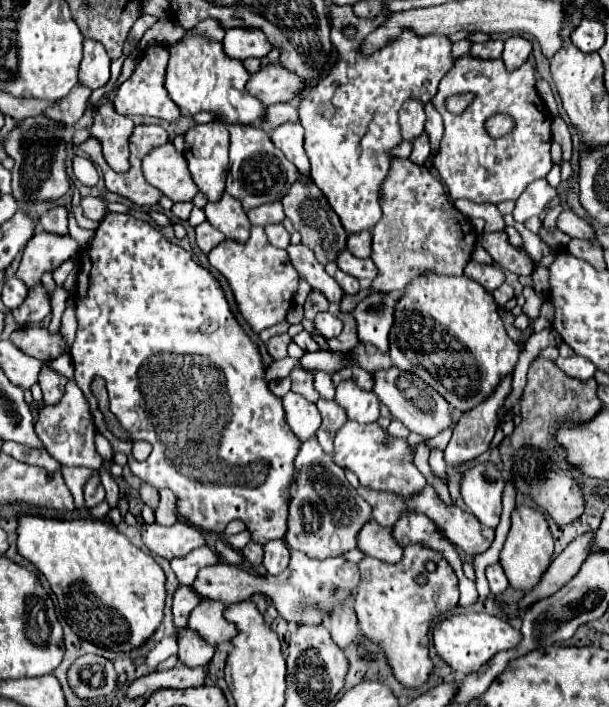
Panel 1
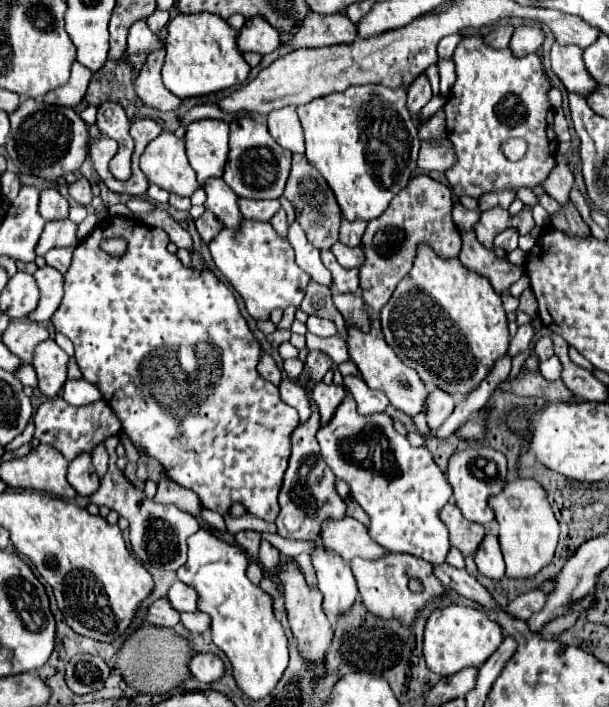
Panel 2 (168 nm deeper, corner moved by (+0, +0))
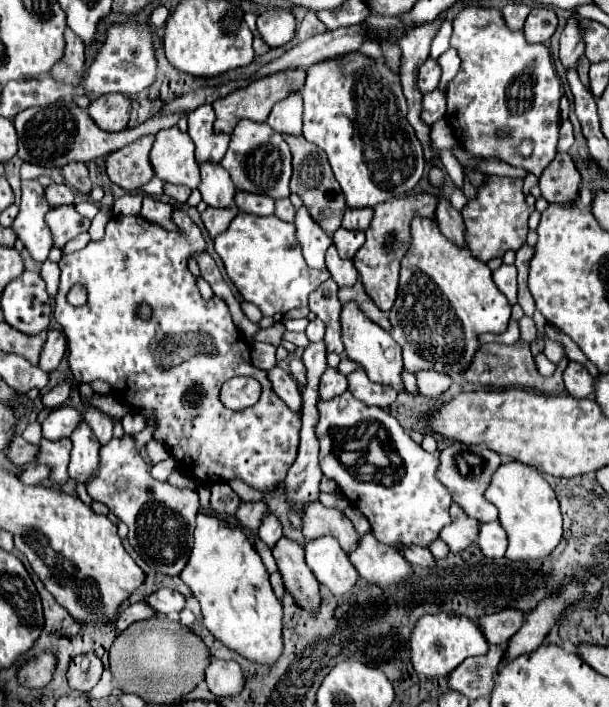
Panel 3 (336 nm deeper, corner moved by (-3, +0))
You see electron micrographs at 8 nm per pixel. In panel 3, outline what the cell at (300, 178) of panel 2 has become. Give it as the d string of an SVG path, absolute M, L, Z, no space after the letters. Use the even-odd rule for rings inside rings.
M283 135L289 149L291 149L291 155L293 155L293 177L291 177L291 191L297 193L305 207L309 209L311 217L329 233L333 235L339 227L341 227L341 219L343 219L343 213L347 209L347 203L345 203L345 195L337 183L337 179L333 177L333 171L329 167L329 161L327 161L327 155L325 151L321 151L317 145L305 141L303 135Z

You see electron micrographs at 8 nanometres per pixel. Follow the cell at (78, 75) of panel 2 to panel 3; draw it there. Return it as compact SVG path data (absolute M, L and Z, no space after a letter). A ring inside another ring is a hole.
M67 27L65 29L65 53L57 65L53 65L51 73L53 77L67 81L67 83L77 83L77 73L85 69L85 55L83 55L83 41Z

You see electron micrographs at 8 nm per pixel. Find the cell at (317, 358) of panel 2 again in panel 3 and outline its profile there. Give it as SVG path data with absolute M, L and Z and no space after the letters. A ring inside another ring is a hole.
M327 279L319 285L319 289L309 295L309 309L325 323L325 343L327 351L335 351L343 355L343 343L341 343L341 327L339 327L339 313L341 303L337 299L337 283L333 279Z

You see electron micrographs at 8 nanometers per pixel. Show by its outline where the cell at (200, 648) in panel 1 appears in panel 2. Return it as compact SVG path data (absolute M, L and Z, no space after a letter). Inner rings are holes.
M194 653L188 667L192 677L204 683L218 681L224 675L224 665L216 653Z

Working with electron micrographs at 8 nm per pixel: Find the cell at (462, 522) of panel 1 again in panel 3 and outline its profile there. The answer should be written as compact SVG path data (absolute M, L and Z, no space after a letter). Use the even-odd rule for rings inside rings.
M457 503L451 505L451 523L441 529L439 539L443 539L453 553L467 549L479 535L479 523L469 517Z

